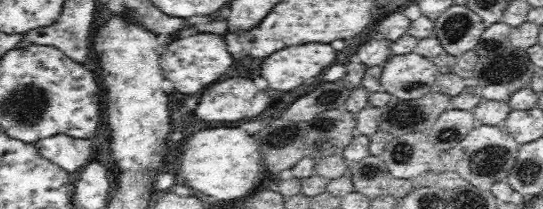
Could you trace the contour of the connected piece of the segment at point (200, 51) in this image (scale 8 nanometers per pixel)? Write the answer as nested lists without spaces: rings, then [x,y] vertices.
[[[194,34],[188,38],[174,40],[166,46],[166,52],[160,56],[160,66],[164,78],[168,78],[174,88],[182,94],[194,94],[216,82],[224,70],[232,64],[232,56],[226,50],[226,42],[218,34]]]

